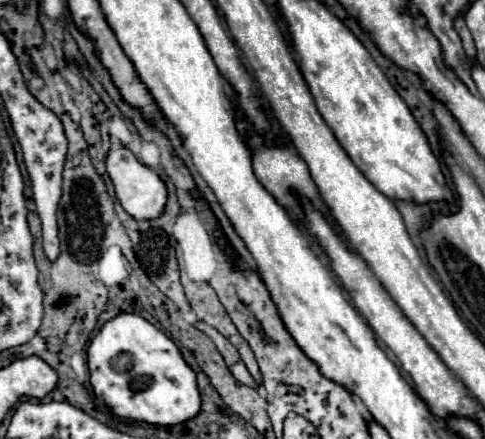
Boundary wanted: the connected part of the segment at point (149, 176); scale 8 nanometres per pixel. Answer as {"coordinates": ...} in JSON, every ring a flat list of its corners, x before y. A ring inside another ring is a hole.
{"coordinates":[[112,145,110,153,106,157,106,169,114,183,116,197,128,215,132,215,138,221,160,217,160,213,164,211,164,205,168,201,168,189,164,185,164,181,158,177,158,173,154,173,150,167,142,165,134,157,134,153,130,149,126,149,124,145]]}

